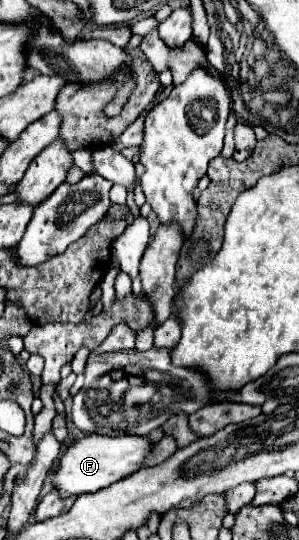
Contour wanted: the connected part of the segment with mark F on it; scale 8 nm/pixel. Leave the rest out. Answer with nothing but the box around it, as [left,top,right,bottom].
[52,434,152,498]

